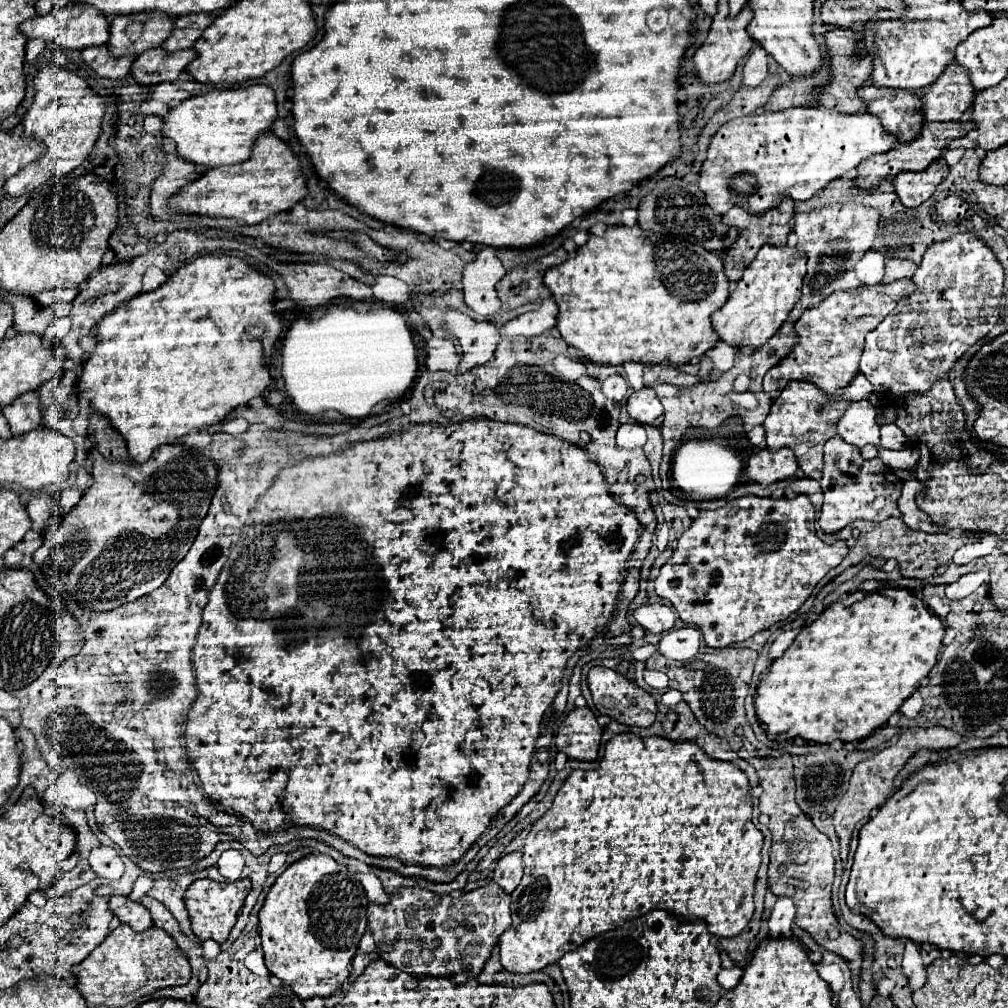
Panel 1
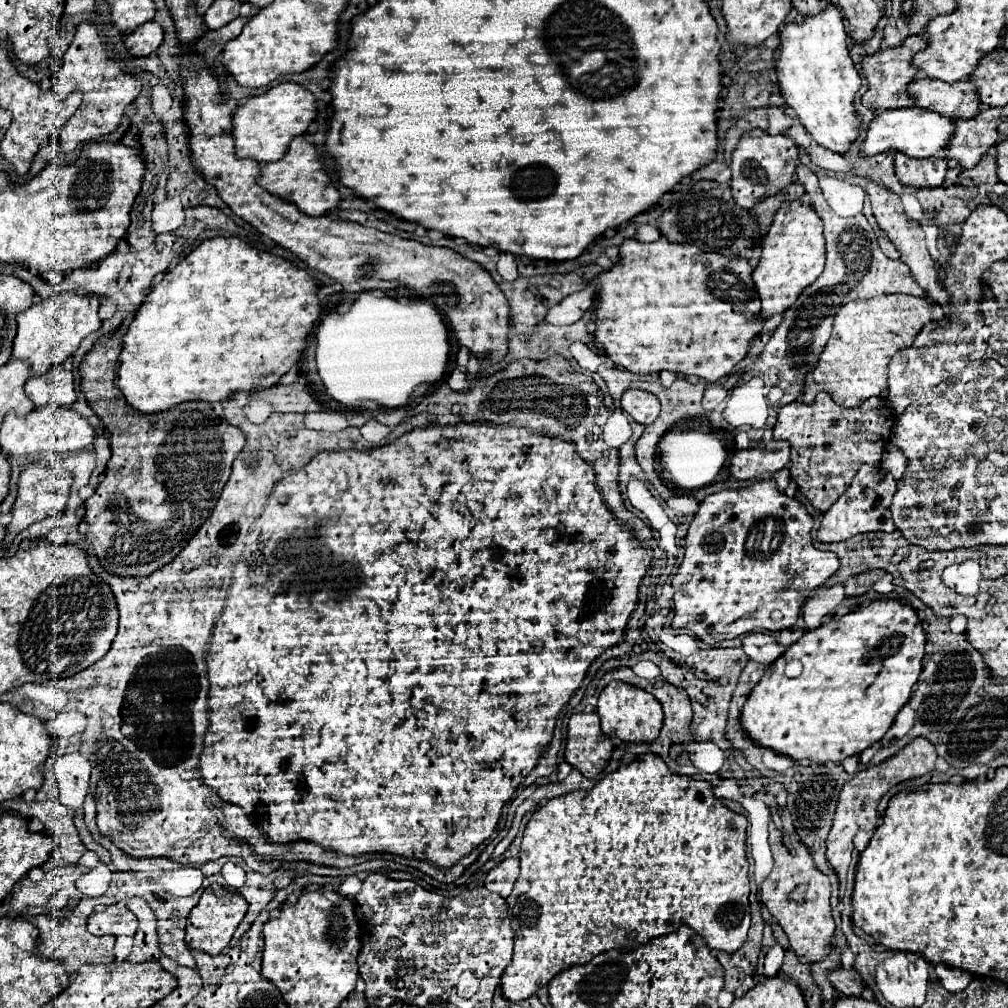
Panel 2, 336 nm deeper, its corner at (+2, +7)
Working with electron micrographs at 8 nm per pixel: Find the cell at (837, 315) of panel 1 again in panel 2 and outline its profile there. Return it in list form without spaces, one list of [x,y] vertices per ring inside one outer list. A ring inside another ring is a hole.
[[[891,293],[845,303],[835,313],[833,333],[819,355],[819,363],[807,373],[801,401],[813,403],[819,391],[827,391],[839,405],[857,407],[865,399],[879,395],[887,387],[887,365],[891,357],[911,345],[919,329],[931,319],[945,319],[945,311],[939,303],[925,297]]]

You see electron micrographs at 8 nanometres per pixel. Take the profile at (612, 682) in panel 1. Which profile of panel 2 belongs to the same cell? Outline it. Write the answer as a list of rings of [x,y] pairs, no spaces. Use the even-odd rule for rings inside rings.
[[[611,681],[599,693],[597,715],[601,717],[601,731],[621,741],[635,741],[635,743],[653,741],[657,739],[659,729],[663,725],[663,711],[659,707],[659,701],[651,693],[623,681]]]

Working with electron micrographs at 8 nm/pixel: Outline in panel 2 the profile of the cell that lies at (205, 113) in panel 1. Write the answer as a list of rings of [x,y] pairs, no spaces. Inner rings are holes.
[[[293,81],[279,83],[265,91],[263,95],[247,97],[243,105],[233,113],[231,137],[235,139],[235,155],[257,159],[257,163],[269,163],[283,157],[289,147],[289,141],[295,135],[307,131],[309,123],[315,119],[315,99],[313,95]]]

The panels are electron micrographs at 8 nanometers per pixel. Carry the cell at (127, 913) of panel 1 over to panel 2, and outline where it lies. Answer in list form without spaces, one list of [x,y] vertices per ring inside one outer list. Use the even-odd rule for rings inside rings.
[[[109,905],[89,915],[87,929],[93,935],[135,935],[137,919],[125,905]]]

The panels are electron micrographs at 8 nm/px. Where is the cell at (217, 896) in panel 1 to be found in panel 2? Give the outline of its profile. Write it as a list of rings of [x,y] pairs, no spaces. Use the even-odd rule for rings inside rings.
[[[213,883],[203,889],[199,903],[191,909],[187,917],[187,929],[185,929],[185,941],[191,949],[205,951],[209,955],[219,955],[231,941],[237,925],[243,921],[247,913],[247,901],[243,899],[241,893],[229,891],[219,883]]]

